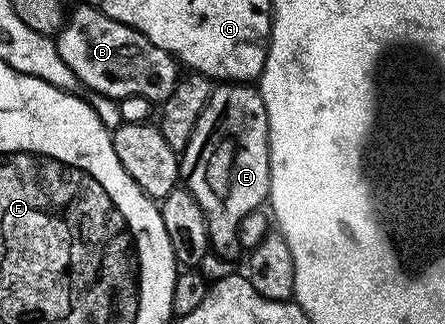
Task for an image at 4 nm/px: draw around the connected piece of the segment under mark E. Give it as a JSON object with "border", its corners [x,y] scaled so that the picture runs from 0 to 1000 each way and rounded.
{"border":[[[537,265],[530,284],[510,284],[503,296],[476,290],[465,318],[463,340],[452,352],[452,364],[443,377],[443,389],[434,401],[434,426],[425,438],[425,451],[407,475],[407,531],[416,546],[416,580],[429,590],[434,614],[447,627],[445,651],[452,657],[461,701],[465,707],[465,735],[476,769],[483,765],[492,778],[519,778],[528,765],[528,738],[537,728],[537,701],[546,691],[546,676],[562,660],[571,642],[593,639],[596,620],[609,602],[609,491],[604,488],[604,377],[600,373],[600,330],[591,321],[591,299],[580,281],[564,265]]]}

